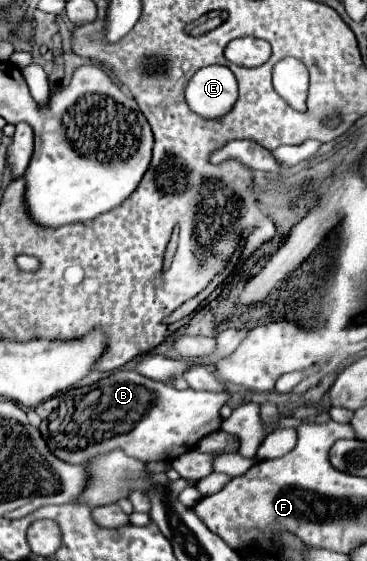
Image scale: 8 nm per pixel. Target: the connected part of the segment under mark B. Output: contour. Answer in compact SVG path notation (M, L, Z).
M119 370L109 378L103 378L85 388L73 388L61 396L55 396L35 408L41 416L41 434L47 440L51 452L71 464L85 464L89 458L109 452L113 448L123 448L129 456L137 456L143 462L173 462L177 456L193 450L193 446L207 434L217 432L221 424L219 410L231 400L229 392L197 392L197 390L177 390L171 384L163 384L145 378L137 372Z

